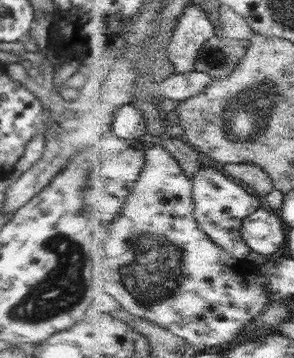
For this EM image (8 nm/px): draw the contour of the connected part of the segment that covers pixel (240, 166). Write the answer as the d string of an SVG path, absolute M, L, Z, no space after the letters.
M229 163L225 165L227 176L235 180L241 180L255 194L266 196L276 189L273 178L269 175L268 170L255 163Z

